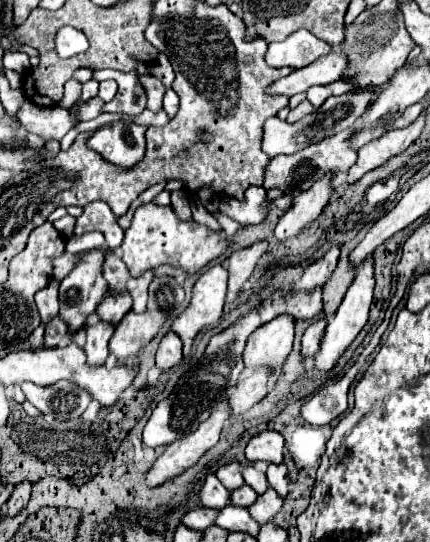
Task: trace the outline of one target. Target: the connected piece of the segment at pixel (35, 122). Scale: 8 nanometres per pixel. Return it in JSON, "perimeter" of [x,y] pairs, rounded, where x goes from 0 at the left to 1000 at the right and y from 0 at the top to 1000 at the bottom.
{"perimeter":[[[65,185],[42,199],[37,214],[51,225],[51,232],[60,232],[70,244],[84,244],[102,258],[112,255],[140,258],[172,232],[172,221],[163,218],[158,203],[140,196],[98,199]]]}

